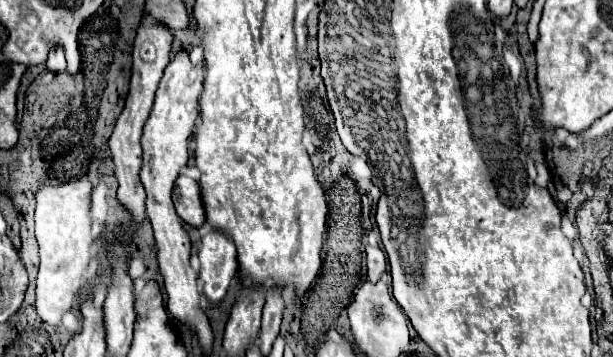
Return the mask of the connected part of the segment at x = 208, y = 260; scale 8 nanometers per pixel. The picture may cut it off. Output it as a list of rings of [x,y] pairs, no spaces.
[[[211,227],[211,231],[203,237],[203,247],[199,249],[199,277],[205,281],[205,295],[209,301],[221,301],[229,289],[231,279],[239,271],[237,249],[223,231]]]

